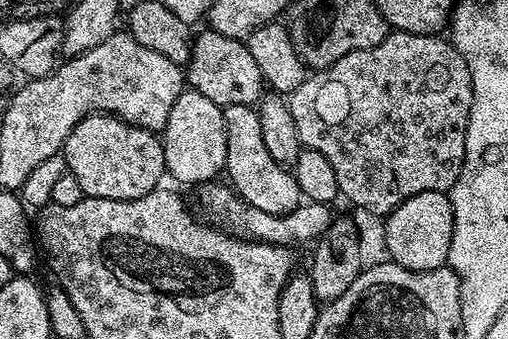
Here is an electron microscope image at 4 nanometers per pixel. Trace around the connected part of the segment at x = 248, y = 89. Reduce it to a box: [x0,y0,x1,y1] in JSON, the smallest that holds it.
[185,28,265,106]

